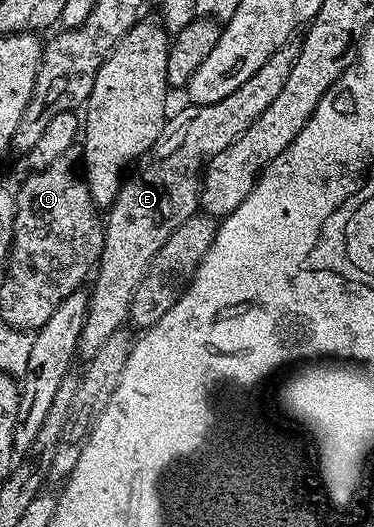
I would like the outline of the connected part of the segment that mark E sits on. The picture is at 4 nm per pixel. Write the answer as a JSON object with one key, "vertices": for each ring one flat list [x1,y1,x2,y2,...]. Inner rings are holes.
{"vertices":[[299,45,280,46,269,57,267,64,243,84,231,96,219,100,219,104,194,106,185,104,177,115,166,121,159,140,138,158,131,173,122,181,121,191,112,206,108,207,109,219,103,222,105,243,101,260,95,267,93,286,89,290,89,311,83,324,79,354,88,360,95,356,100,345,116,330,122,329,129,322,129,309,135,296,135,288,143,280,155,252,167,244,167,236,175,232,191,215,199,210,199,175,209,159,214,158,227,144,231,144,283,92,291,68,299,56],[97,278,97,279,96,279]]}

